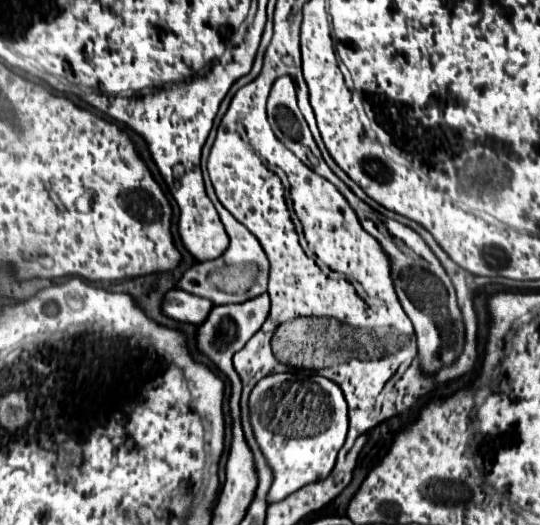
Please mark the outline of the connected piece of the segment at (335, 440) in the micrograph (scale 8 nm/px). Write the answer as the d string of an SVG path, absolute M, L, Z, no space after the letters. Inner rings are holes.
M306 371L272 373L256 383L248 407L256 443L274 477L266 495L268 505L332 473L348 431L348 405L334 381Z

